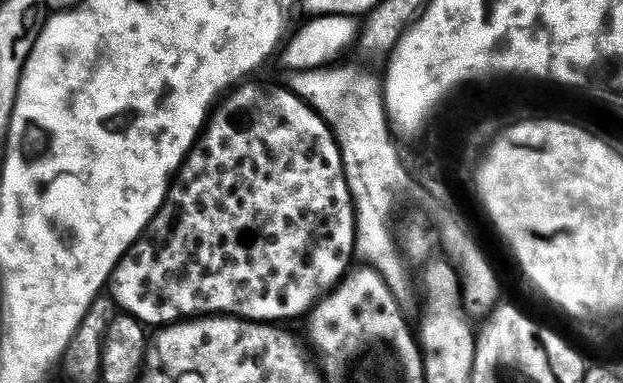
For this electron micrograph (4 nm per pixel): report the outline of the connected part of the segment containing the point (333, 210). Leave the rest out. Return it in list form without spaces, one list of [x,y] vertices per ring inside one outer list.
[[[240,86],[224,103],[217,105],[215,109],[211,111],[210,117],[192,150],[189,151],[187,157],[181,163],[178,170],[176,170],[174,177],[171,179],[168,192],[164,197],[164,202],[161,204],[161,208],[155,215],[153,215],[148,226],[145,227],[143,234],[127,251],[125,251],[119,263],[112,272],[111,278],[108,279],[108,285],[106,287],[107,293],[112,293],[112,298],[121,306],[123,313],[127,317],[135,319],[137,322],[143,324],[145,327],[150,328],[162,328],[167,324],[181,321],[182,316],[190,316],[195,312],[204,312],[209,306],[209,311],[223,312],[228,316],[235,316],[237,318],[246,318],[250,322],[271,322],[273,324],[287,323],[287,318],[300,318],[309,313],[316,306],[318,302],[328,297],[341,282],[344,281],[346,275],[349,273],[350,267],[348,265],[352,262],[352,256],[357,253],[356,243],[356,210],[352,204],[352,196],[350,188],[347,187],[346,176],[344,175],[344,160],[341,157],[339,144],[336,142],[335,136],[332,134],[331,128],[324,122],[321,116],[310,107],[307,102],[299,97],[296,93],[293,93],[291,89],[285,88],[283,90],[280,86]]]

